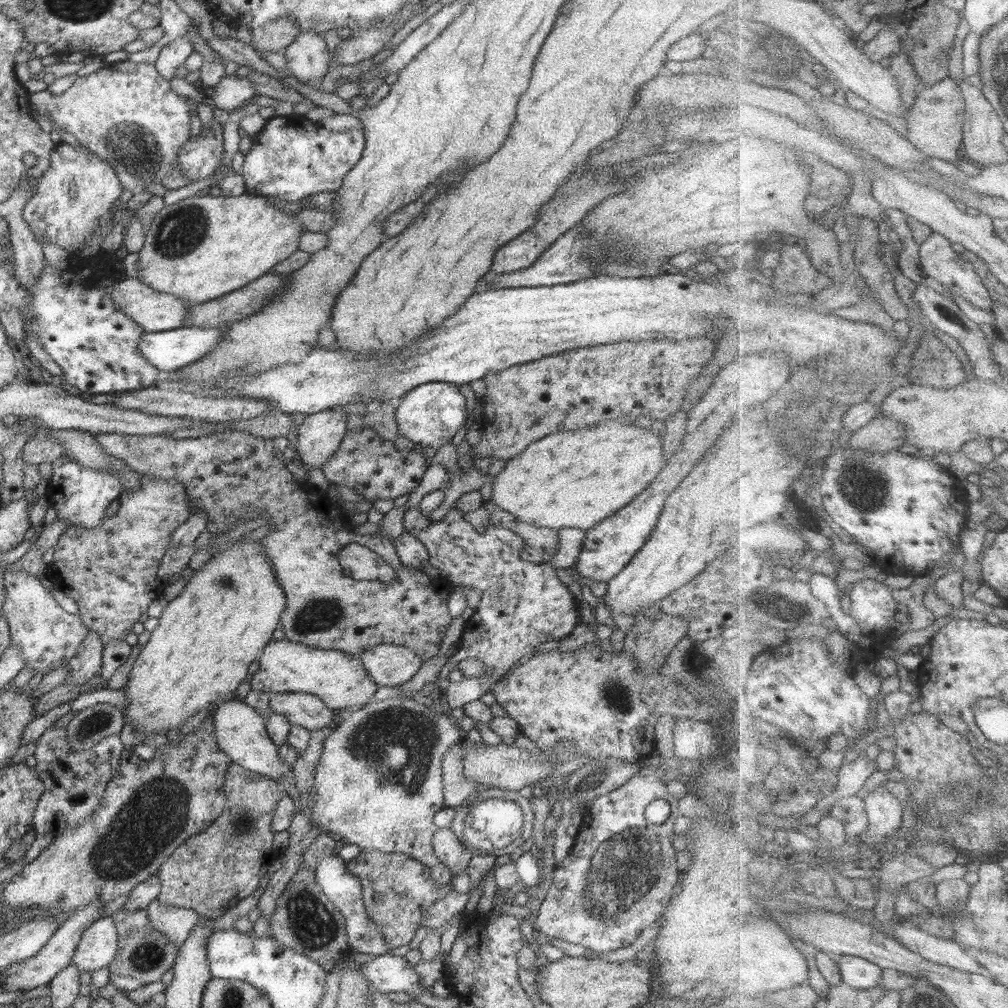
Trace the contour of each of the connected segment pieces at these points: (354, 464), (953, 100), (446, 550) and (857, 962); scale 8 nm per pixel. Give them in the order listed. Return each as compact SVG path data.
M362 426L347 433L336 453L321 469L331 484L347 485L364 496L366 501L373 502L378 498L401 501L418 486L431 464L430 459L415 451L399 452L392 441L383 440L375 430Z
M944 79L934 85L923 86L917 93L912 117L908 120L909 139L919 151L932 158L951 163L960 161L960 146L965 144L965 124L968 120L967 98L957 79Z
M455 507L440 521L431 522L428 527L421 530L411 530L427 548L429 564L446 572L445 578L452 584L472 587L472 590L481 592L481 600L475 608L474 614L469 618L468 625L464 628L458 641L458 649L446 662L445 672L458 669L458 663L465 658L475 658L486 665L485 675L481 677L464 677L462 681L451 682L444 690L451 709L460 708L464 704L480 700L482 694L490 692L491 684L505 676L526 658L537 654L539 646L550 640L561 640L570 636L572 630L580 624L578 602L570 593L565 583L560 581L558 574L549 563L536 564L522 560L521 553L525 544L519 534L494 525L488 525L480 534L470 524L466 524L461 512Z
M841 955L838 957L844 981L854 988L869 989L878 987L882 982L882 966L861 956Z

